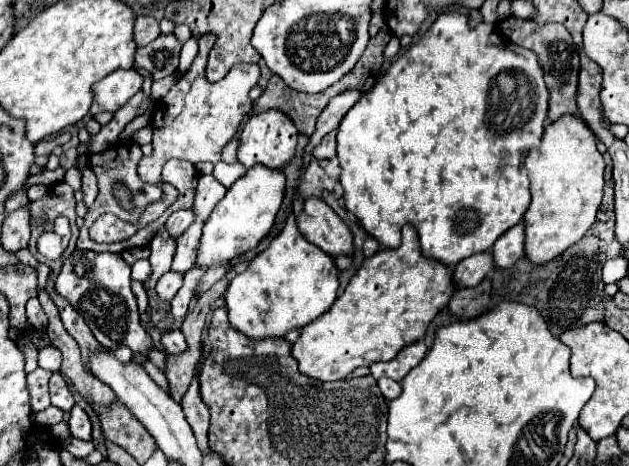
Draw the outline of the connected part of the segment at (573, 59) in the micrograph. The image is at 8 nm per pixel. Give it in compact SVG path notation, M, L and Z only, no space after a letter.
M509 16L501 22L497 26L499 34L503 32L503 36L509 38L513 44L535 52L539 58L539 64L541 64L543 74L545 74L543 78L545 78L545 84L549 88L549 122L555 122L565 114L573 114L573 116L579 114L577 102L575 102L579 54L577 54L577 48L575 48L575 42L573 42L569 30L563 24L539 26L539 24L533 24L533 20L523 20L523 18L515 18L515 16Z

